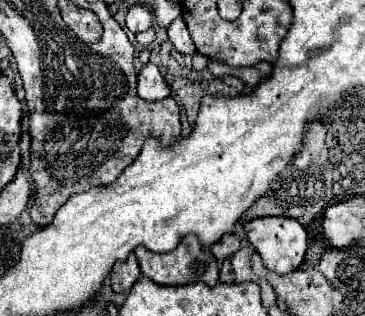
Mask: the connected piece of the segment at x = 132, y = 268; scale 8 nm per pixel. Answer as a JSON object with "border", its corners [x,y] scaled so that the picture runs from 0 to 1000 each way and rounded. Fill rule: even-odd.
{"border":[[[359,797],[359,810],[348,810],[348,823],[321,829],[315,848],[304,854],[304,911],[315,924],[353,924],[353,911],[381,886],[386,854],[381,854],[381,829],[370,816],[370,804]]]}

